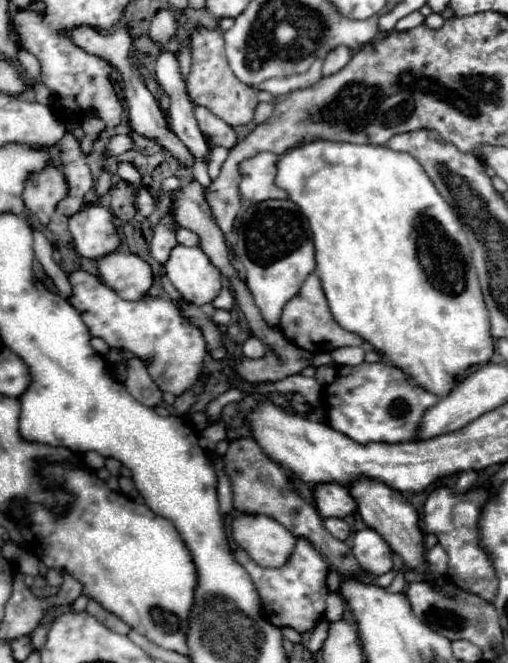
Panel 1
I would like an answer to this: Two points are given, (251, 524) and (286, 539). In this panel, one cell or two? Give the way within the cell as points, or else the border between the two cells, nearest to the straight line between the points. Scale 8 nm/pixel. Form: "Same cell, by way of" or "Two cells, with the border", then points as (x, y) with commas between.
Same cell, by way of (283, 536)

